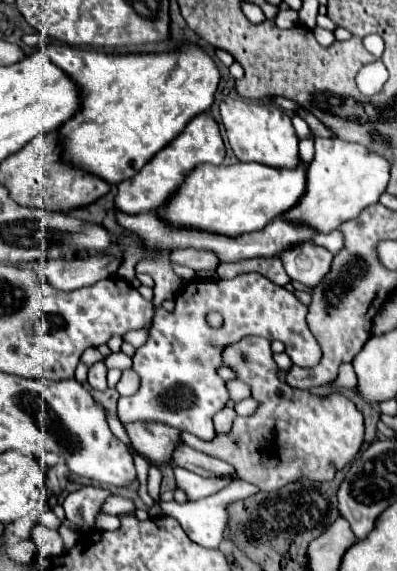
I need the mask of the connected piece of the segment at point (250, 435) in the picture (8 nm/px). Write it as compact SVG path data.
M245 336L241 338L237 344L231 344L225 348L223 352L223 364L231 366L237 372L237 378L241 378L243 382L247 382L253 390L253 398L257 402L261 402L259 410L249 416L249 418L241 418L237 416L233 422L233 428L229 434L219 434L215 440L205 442L197 436L189 436L189 444L197 450L203 450L211 456L217 456L225 462L229 462L235 470L237 476L243 480L249 480L251 484L257 484L261 490L277 490L283 488L285 484L299 480L301 476L317 480L317 482L325 482L325 480L333 480L335 472L343 470L361 450L363 444L363 416L361 412L355 408L355 404L351 400L347 400L341 394L331 394L327 398L317 398L313 394L309 394L307 390L295 390L291 386L287 386L283 380L277 378L277 364L273 360L273 352L271 352L271 344L269 340L261 338L261 336Z

